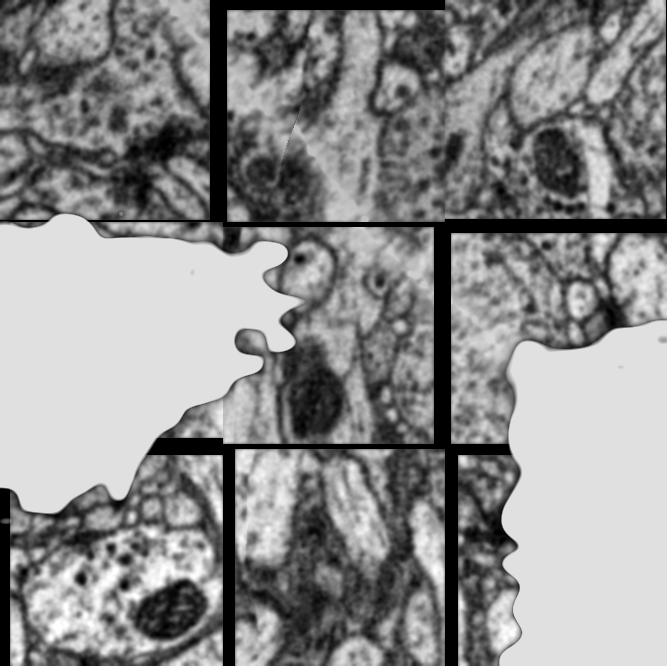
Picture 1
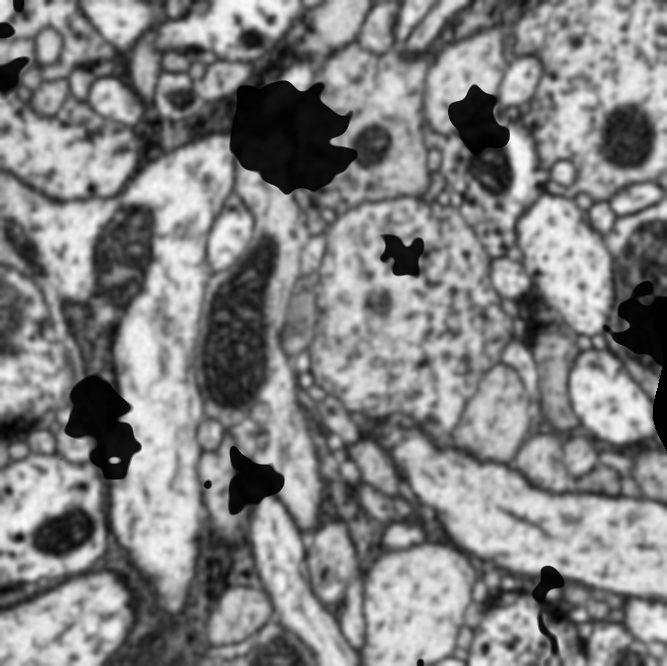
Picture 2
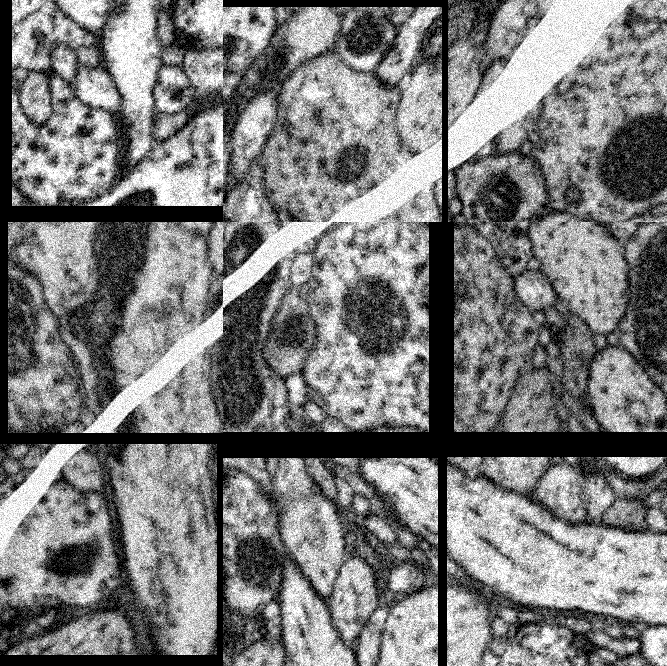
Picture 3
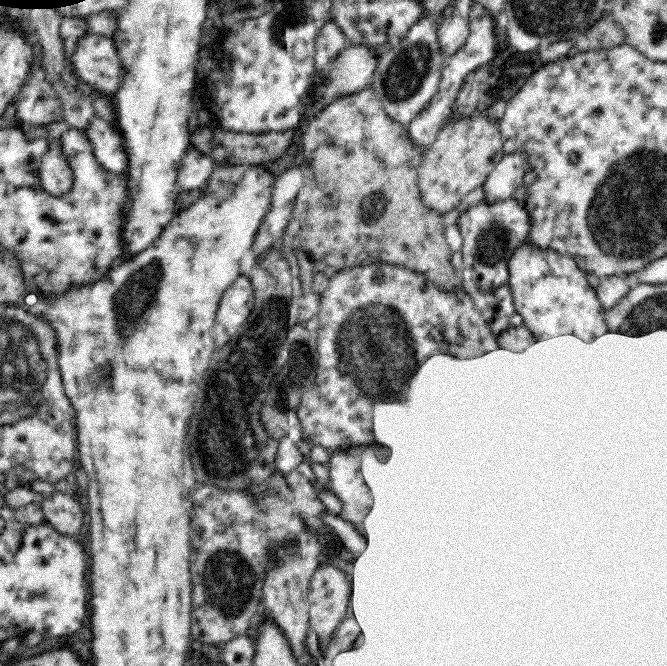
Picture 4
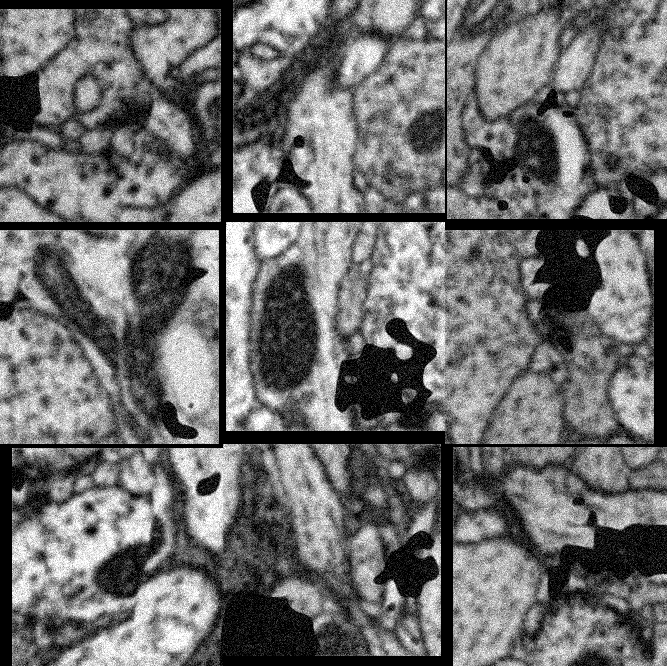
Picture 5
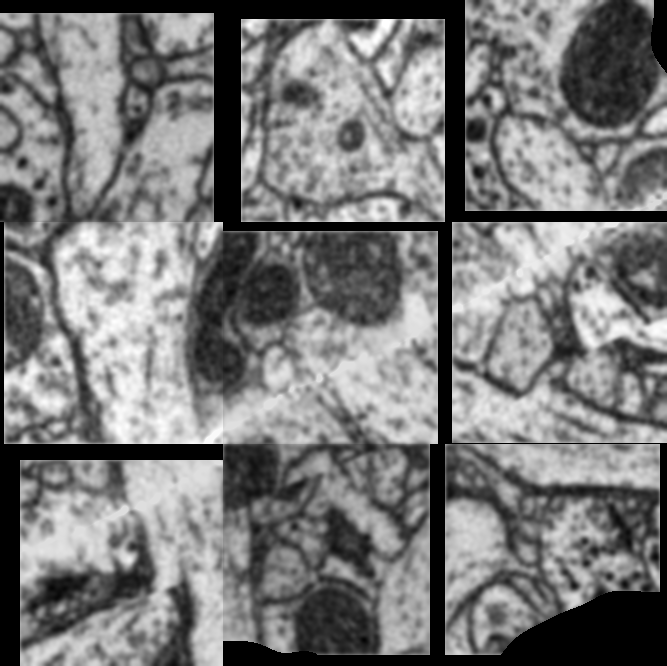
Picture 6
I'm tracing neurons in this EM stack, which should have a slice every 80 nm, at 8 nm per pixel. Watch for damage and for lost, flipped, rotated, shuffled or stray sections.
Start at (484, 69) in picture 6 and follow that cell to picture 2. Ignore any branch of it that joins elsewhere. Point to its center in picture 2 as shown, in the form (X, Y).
(520, 82)

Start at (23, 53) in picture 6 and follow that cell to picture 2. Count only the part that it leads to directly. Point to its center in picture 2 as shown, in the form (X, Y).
(109, 97)

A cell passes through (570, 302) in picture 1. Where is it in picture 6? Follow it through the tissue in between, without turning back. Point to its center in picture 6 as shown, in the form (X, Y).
(512, 235)

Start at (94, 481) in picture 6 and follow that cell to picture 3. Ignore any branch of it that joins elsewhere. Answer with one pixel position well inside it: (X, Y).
(81, 469)

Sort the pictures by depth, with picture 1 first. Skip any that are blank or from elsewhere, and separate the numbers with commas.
1, 5, 2, 3, 4, 6

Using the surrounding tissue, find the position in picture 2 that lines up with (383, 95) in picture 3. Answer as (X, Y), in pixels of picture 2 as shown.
(403, 84)

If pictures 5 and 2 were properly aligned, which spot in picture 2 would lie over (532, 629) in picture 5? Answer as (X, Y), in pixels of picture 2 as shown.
(469, 630)

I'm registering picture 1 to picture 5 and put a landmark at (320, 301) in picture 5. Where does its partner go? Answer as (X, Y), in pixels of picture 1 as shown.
(350, 358)

